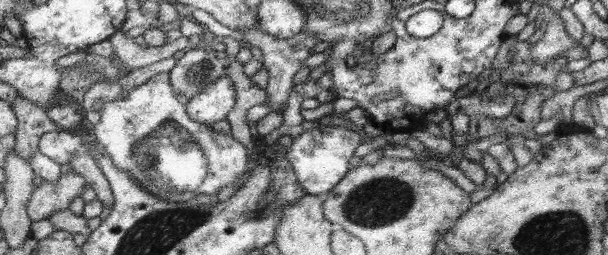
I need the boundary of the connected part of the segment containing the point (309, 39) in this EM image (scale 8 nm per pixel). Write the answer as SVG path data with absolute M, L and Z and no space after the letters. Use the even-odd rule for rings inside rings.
M246 29L243 32L243 38L256 48L262 51L260 60L266 70L268 70L269 78L266 86L268 102L272 104L272 111L282 113L282 104L287 104L289 92L293 88L292 77L298 72L304 61L312 54L310 50L316 46L317 40L313 34L302 31L295 34L292 38L276 38L271 34L262 32L258 29Z

